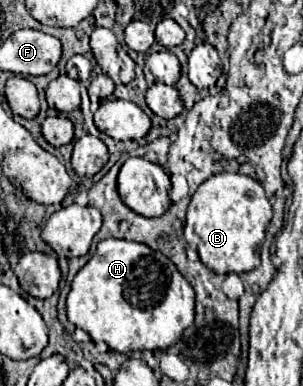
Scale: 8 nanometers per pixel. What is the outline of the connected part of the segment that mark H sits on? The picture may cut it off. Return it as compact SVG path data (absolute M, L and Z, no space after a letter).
M104 239L98 243L92 259L78 271L66 299L68 321L84 329L94 343L104 341L116 353L168 349L194 323L194 289L180 275L176 265L148 245L126 239Z

